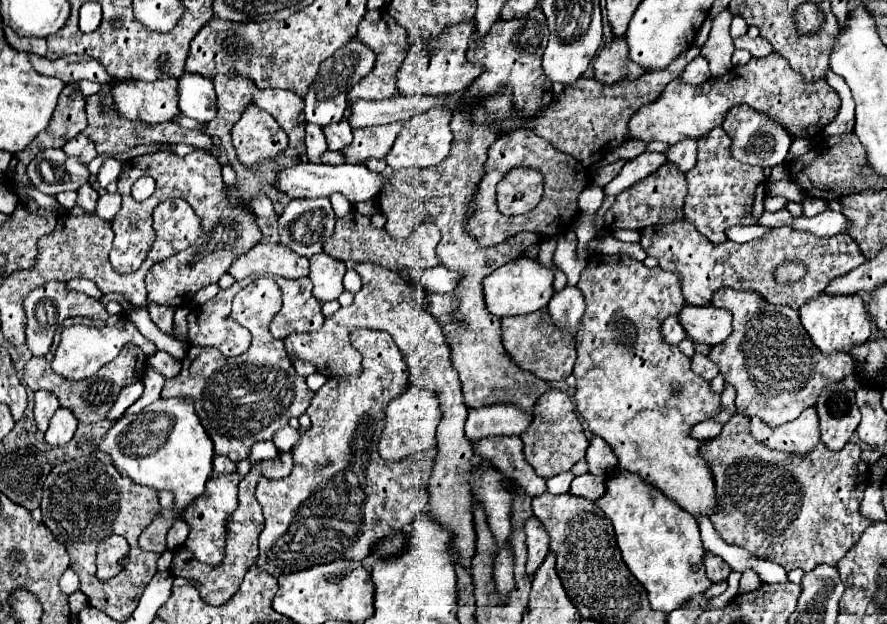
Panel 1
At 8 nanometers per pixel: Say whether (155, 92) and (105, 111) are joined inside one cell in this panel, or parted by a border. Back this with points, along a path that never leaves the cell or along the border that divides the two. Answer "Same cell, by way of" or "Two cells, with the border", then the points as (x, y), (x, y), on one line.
Two cells, with the border (108, 89), (109, 94), (112, 94), (116, 109), (126, 119), (140, 120), (151, 124), (174, 122)

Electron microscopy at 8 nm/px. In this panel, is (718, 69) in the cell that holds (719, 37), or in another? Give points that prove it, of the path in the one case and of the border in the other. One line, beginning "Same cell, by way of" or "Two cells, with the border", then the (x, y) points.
Same cell, by way of (719, 53)

